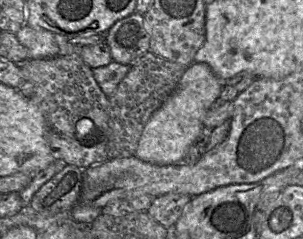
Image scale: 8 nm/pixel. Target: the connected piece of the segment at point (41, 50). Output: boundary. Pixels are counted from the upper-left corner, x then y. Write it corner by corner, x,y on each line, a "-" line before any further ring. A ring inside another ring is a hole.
24,25
16,34
18,41
27,48
32,60
59,56
56,33

